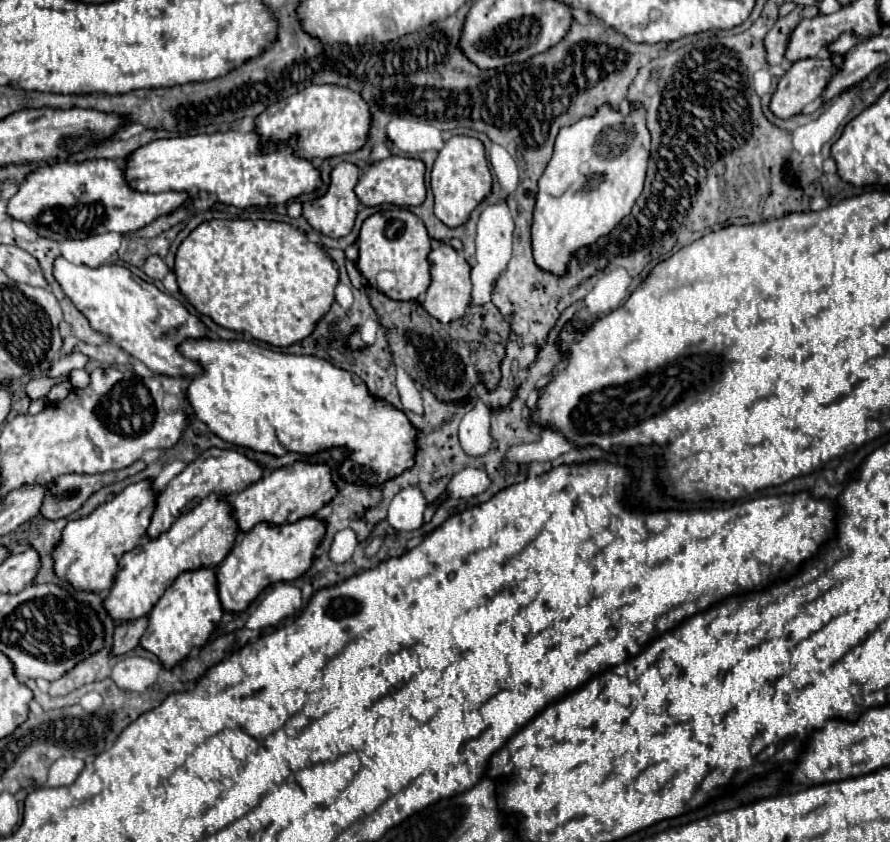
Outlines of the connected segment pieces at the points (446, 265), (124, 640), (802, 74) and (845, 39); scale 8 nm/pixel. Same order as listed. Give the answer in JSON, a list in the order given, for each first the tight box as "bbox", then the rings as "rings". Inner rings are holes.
[{"bbox":[423,243,471,323],"rings":[[[435,243],[429,253],[431,265],[431,285],[423,297],[423,305],[431,317],[437,317],[441,323],[449,323],[461,319],[471,303],[471,277],[469,277],[469,263],[463,259],[459,251],[455,251],[447,243]]]},{"bbox":[113,615,149,655],"rings":[[[145,615],[145,617],[133,619],[129,623],[117,625],[115,635],[113,635],[113,655],[125,655],[127,651],[131,651],[139,645],[139,639],[147,629],[147,619],[149,617]]]},{"bbox":[769,57,837,119],"rings":[[[809,57],[795,61],[777,85],[777,91],[769,105],[771,111],[781,119],[801,113],[809,103],[817,101],[823,95],[835,71],[837,67],[829,57]]]},{"bbox":[827,33,859,55],"rings":[[[843,33],[837,41],[833,41],[829,47],[827,47],[827,51],[833,55],[833,53],[839,53],[839,55],[845,55],[855,43],[859,43],[859,39],[855,37],[855,35],[851,35],[851,33]]]}]

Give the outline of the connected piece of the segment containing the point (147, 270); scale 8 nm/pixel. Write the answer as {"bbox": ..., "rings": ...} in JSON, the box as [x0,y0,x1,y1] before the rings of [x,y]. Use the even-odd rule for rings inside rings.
{"bbox":[143,255,167,279],"rings":[[[151,255],[151,257],[147,257],[147,261],[145,261],[145,265],[143,265],[143,273],[147,275],[147,277],[151,277],[151,279],[163,279],[165,275],[167,275],[167,265],[165,265],[165,261],[159,257],[159,255]]]}

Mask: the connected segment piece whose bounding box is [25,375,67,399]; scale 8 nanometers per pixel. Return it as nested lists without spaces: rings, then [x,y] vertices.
[[[67,375],[61,377],[61,379],[47,379],[47,377],[41,377],[41,379],[33,379],[27,383],[25,391],[27,391],[27,397],[29,399],[43,399],[47,395],[47,391],[51,389],[51,385],[59,383],[59,381],[67,381]]]

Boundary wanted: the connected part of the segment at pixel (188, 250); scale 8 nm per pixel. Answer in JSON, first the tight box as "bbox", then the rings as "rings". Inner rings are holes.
{"bbox":[173,219,339,347],"rings":[[[263,219],[203,221],[179,245],[173,273],[179,291],[201,315],[211,317],[221,327],[249,333],[253,339],[275,347],[287,347],[309,335],[313,321],[317,321],[317,317],[321,317],[321,313],[325,313],[333,303],[333,291],[339,279],[333,259],[317,243],[311,243],[303,233],[287,223]]]}

